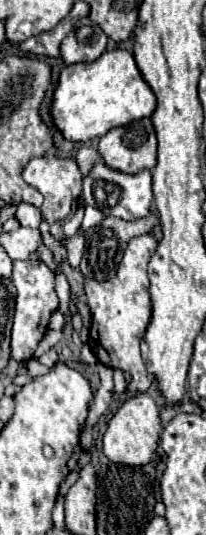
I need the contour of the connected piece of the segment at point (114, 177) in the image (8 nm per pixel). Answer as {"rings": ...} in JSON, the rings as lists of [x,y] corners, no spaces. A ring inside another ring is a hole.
{"rings":[[[104,162],[96,164],[92,172],[84,178],[84,190],[82,196],[88,206],[98,208],[106,216],[114,216],[120,220],[138,220],[152,212],[154,204],[154,192],[152,192],[152,174],[144,170],[142,174],[122,174],[116,170],[110,170]]]}

